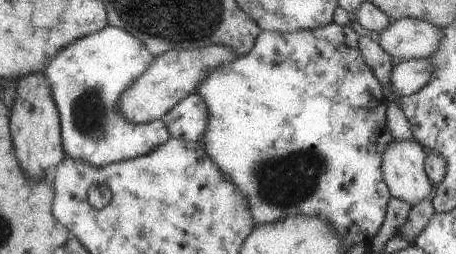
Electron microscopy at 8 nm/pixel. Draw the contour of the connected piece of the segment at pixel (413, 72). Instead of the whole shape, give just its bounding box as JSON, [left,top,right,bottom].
[390,59,431,97]

